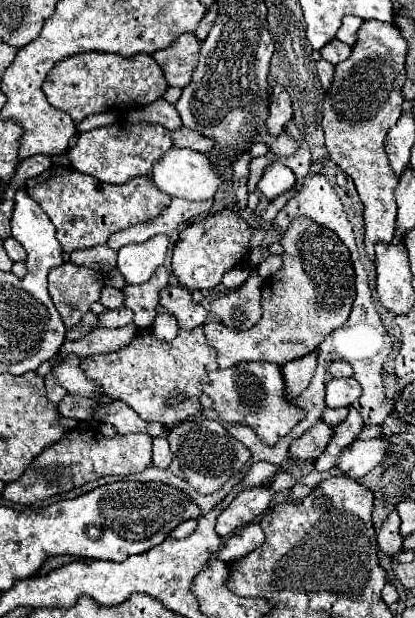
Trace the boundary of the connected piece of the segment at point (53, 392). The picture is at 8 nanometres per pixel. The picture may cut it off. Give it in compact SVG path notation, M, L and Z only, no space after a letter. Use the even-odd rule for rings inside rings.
M53 373L45 375L45 387L47 387L47 397L49 397L49 401L53 401L55 405L59 405L59 401L67 395L67 391L57 383L57 379L55 379Z

